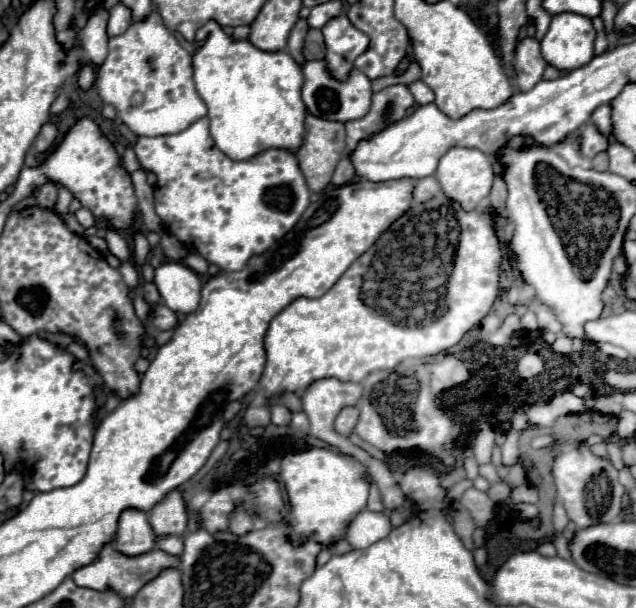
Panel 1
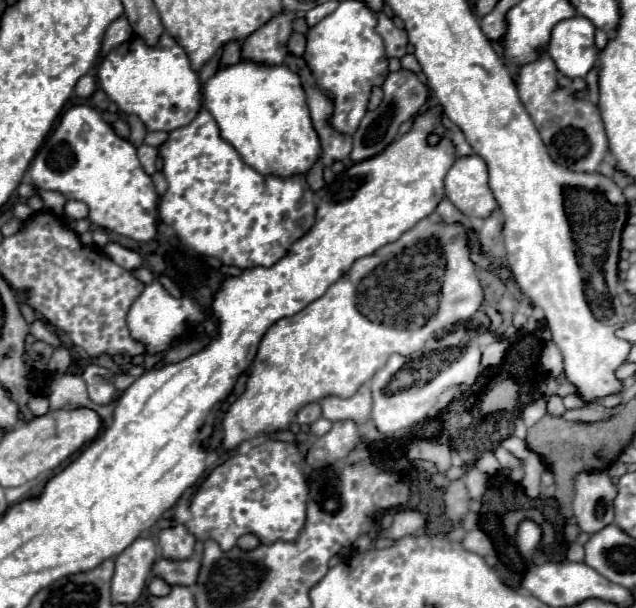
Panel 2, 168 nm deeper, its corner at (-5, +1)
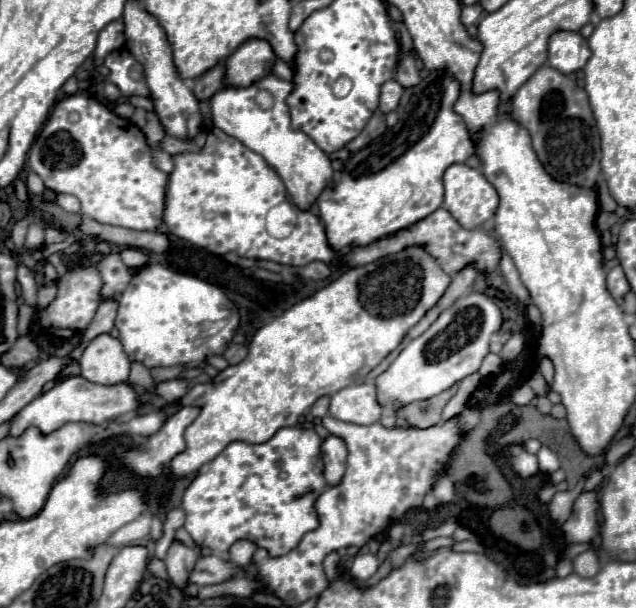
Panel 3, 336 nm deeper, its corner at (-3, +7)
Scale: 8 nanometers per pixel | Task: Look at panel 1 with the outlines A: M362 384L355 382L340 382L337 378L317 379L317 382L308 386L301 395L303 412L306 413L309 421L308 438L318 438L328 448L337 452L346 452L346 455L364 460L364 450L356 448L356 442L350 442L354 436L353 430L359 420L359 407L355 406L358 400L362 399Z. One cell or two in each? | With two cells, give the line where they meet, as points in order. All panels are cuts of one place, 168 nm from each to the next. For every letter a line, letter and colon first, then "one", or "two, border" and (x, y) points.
A: two, border (354, 406), (346, 406), (332, 421), (332, 428), (335, 431), (351, 438)

